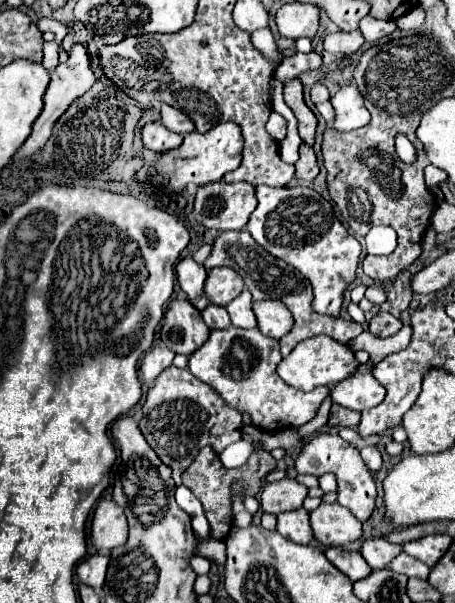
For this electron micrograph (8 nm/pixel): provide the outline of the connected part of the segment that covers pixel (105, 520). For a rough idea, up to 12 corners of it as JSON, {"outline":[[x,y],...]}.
{"outline":[[100,500],[92,518],[98,550],[122,546],[128,538],[124,510]]}

